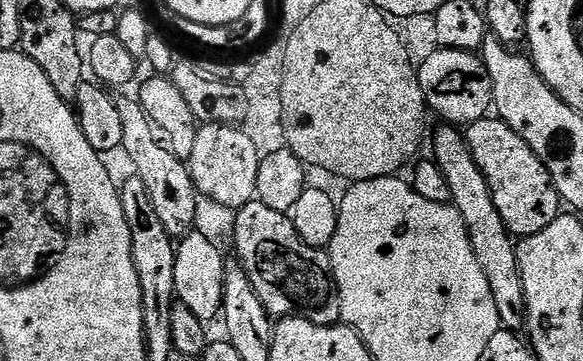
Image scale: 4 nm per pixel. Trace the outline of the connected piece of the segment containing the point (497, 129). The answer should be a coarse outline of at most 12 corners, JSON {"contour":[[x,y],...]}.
{"contour":[[498,116],[465,136],[511,236],[561,216],[537,155]]}

